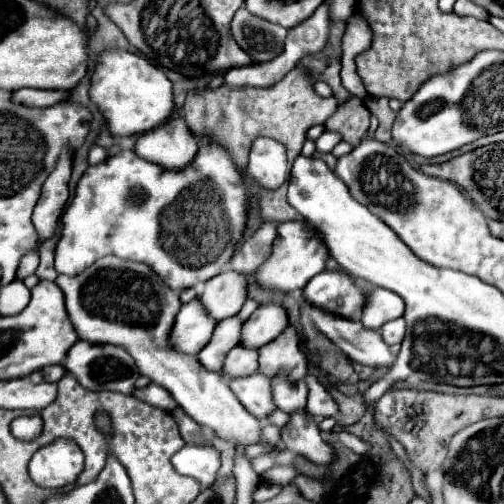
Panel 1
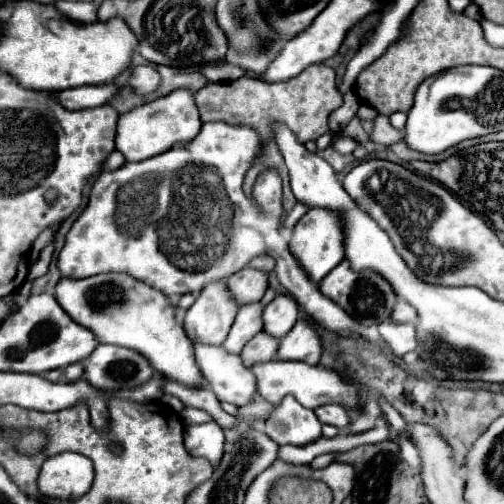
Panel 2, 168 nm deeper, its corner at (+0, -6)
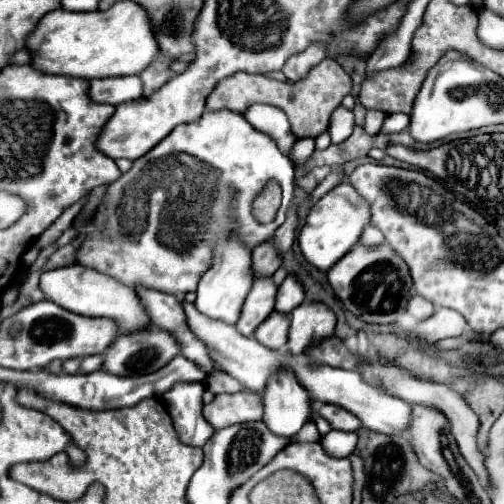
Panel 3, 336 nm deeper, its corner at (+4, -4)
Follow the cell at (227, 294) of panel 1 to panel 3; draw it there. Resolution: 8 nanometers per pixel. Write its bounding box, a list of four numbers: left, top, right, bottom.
[253,243,281,279]

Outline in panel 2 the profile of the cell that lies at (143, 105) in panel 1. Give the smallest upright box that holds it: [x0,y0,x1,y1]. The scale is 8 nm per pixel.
[131,64,159,93]

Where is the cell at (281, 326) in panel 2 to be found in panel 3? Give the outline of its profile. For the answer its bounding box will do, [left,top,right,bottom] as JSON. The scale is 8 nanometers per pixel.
[275,275,303,315]

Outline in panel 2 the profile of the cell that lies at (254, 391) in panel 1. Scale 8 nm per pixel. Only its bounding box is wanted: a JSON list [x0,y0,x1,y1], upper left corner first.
[193,343,257,405]

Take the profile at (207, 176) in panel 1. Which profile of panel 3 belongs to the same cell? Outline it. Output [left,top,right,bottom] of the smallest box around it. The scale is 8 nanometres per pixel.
[75,109,293,297]

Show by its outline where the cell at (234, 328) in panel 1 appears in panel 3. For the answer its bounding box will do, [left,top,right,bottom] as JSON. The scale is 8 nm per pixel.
[235,279,277,337]

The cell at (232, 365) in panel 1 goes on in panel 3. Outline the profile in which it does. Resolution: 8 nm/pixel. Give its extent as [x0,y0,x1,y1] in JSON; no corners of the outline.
[253,311,289,349]

